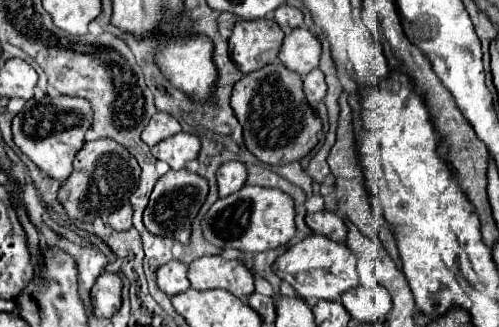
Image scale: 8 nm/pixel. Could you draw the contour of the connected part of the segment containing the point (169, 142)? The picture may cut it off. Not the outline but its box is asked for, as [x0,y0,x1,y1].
[152,131,200,171]

